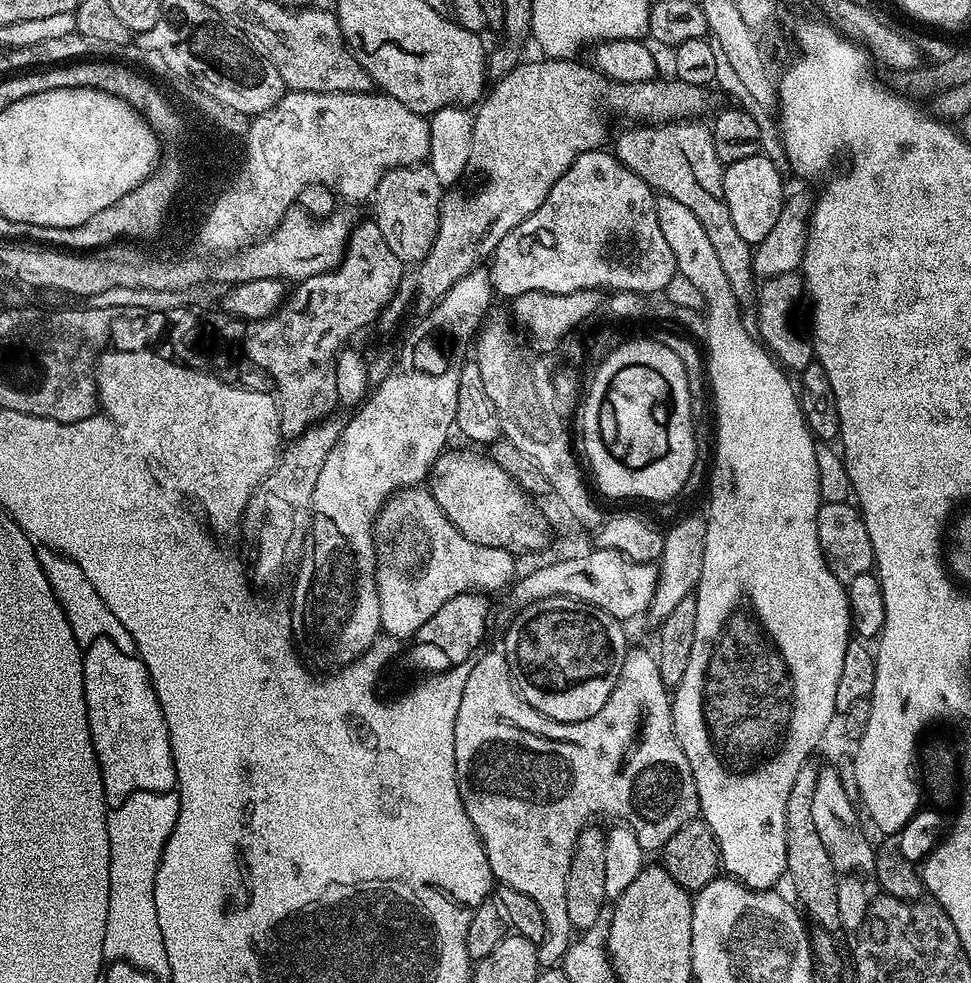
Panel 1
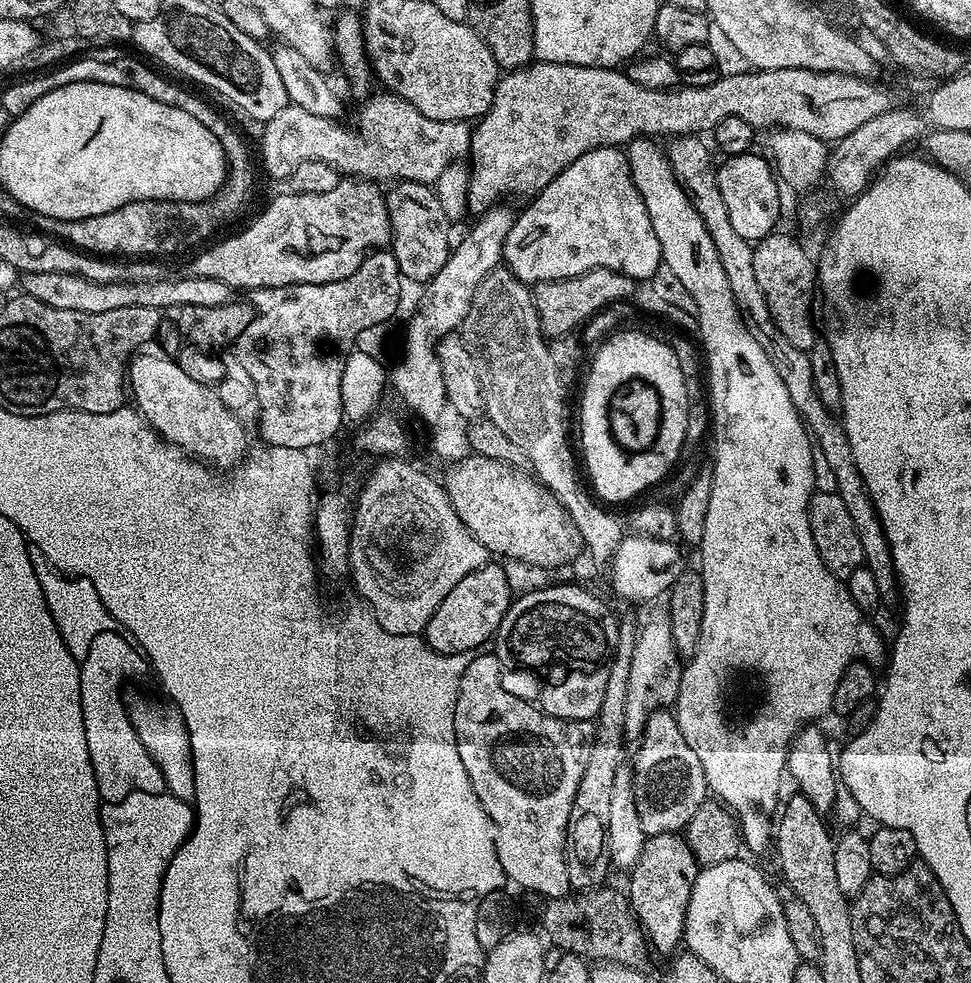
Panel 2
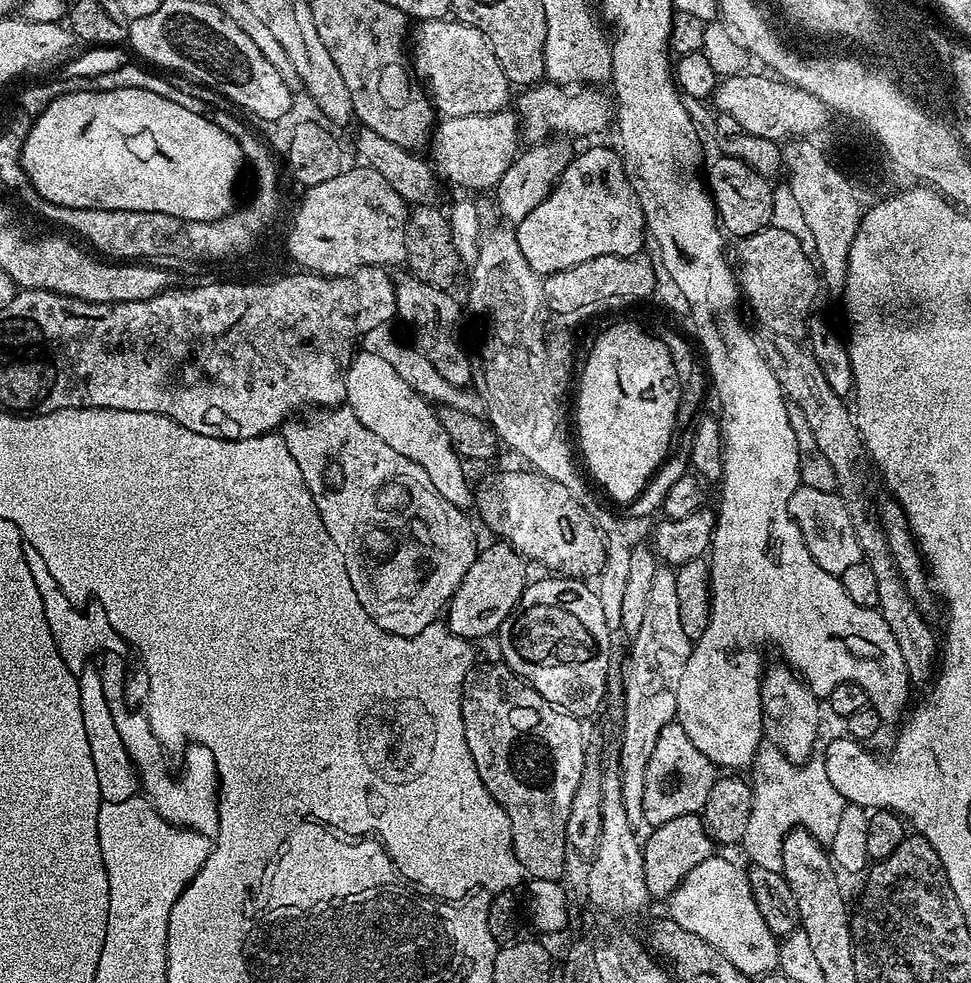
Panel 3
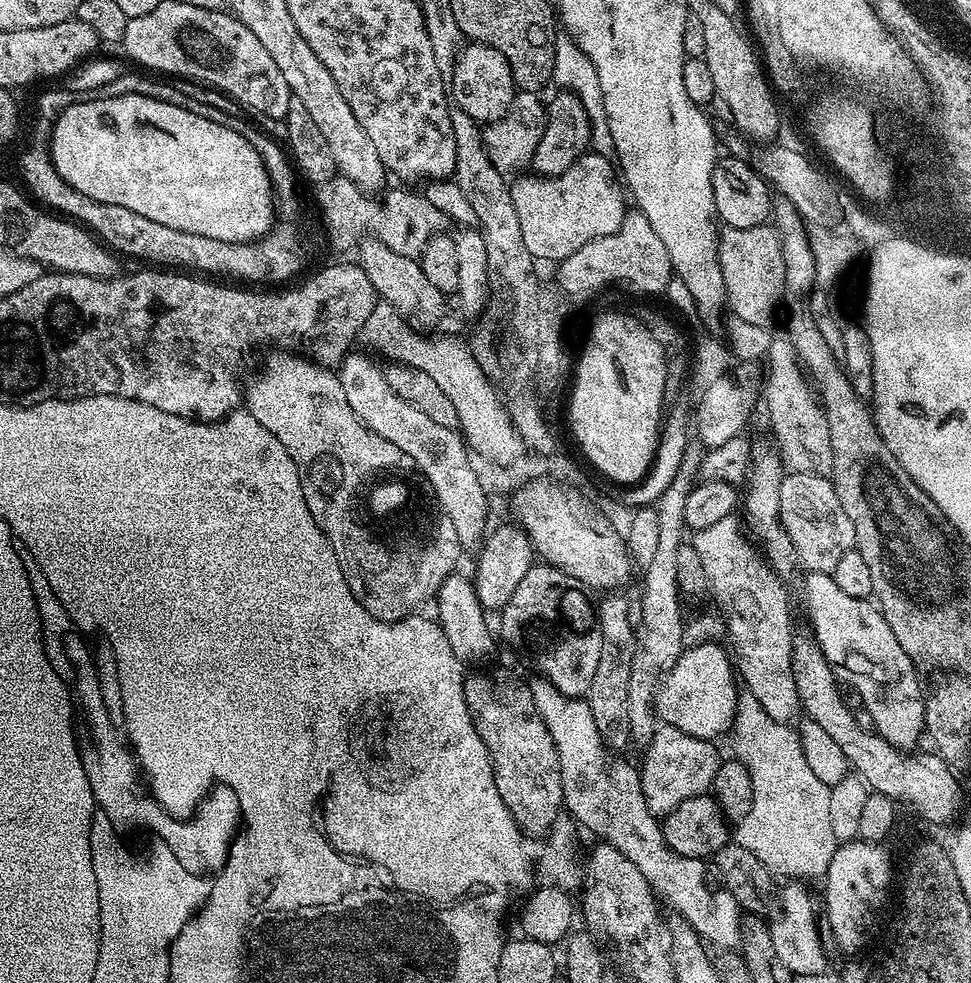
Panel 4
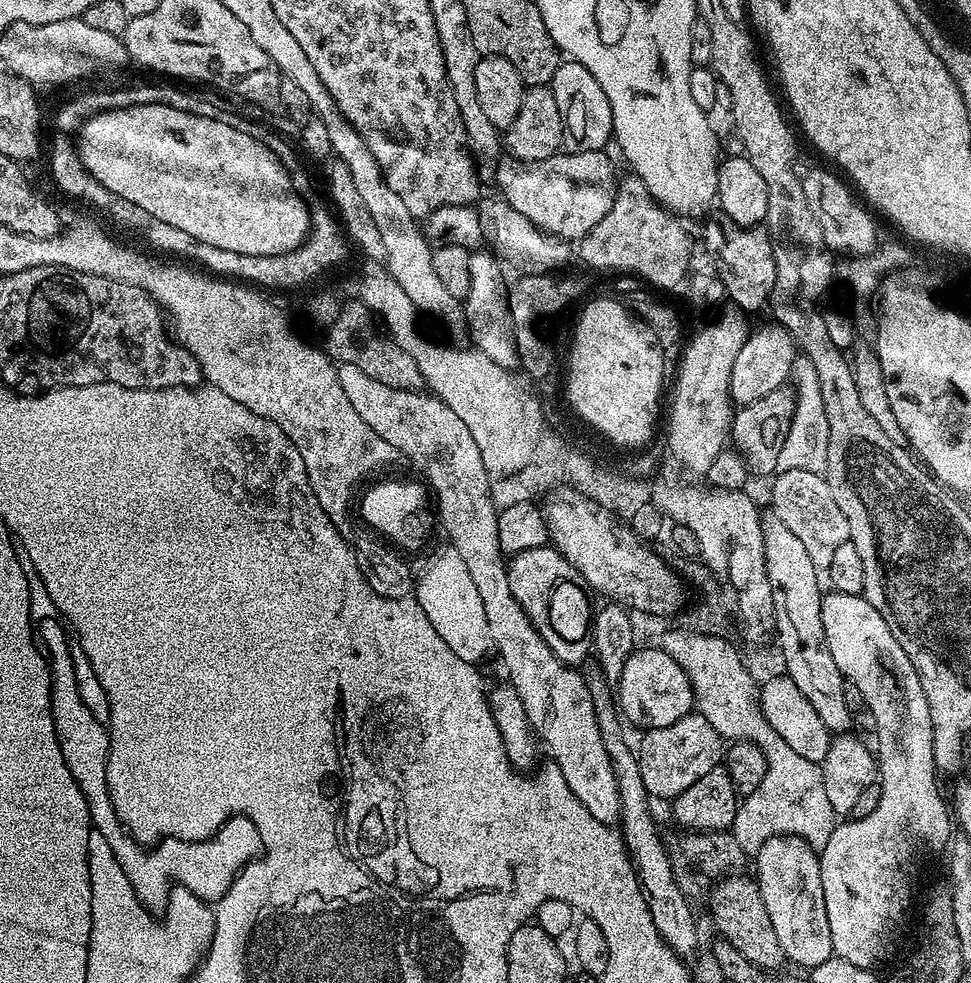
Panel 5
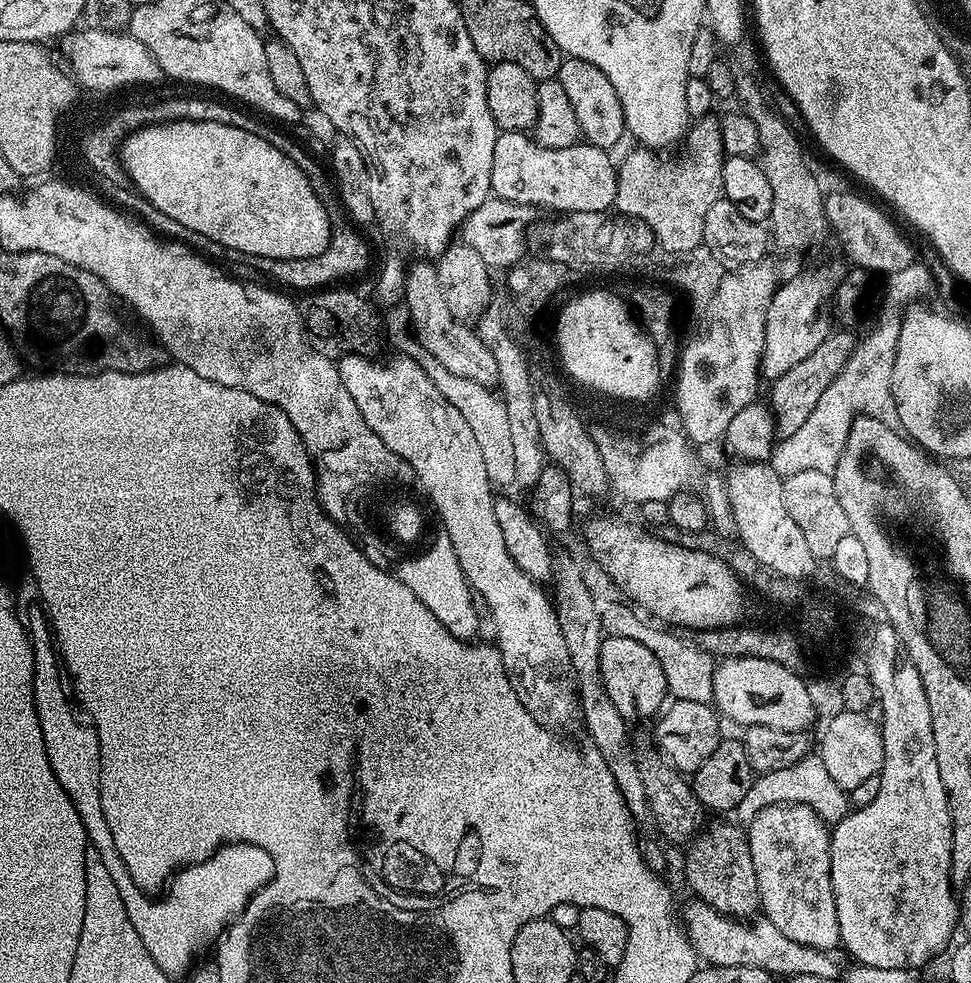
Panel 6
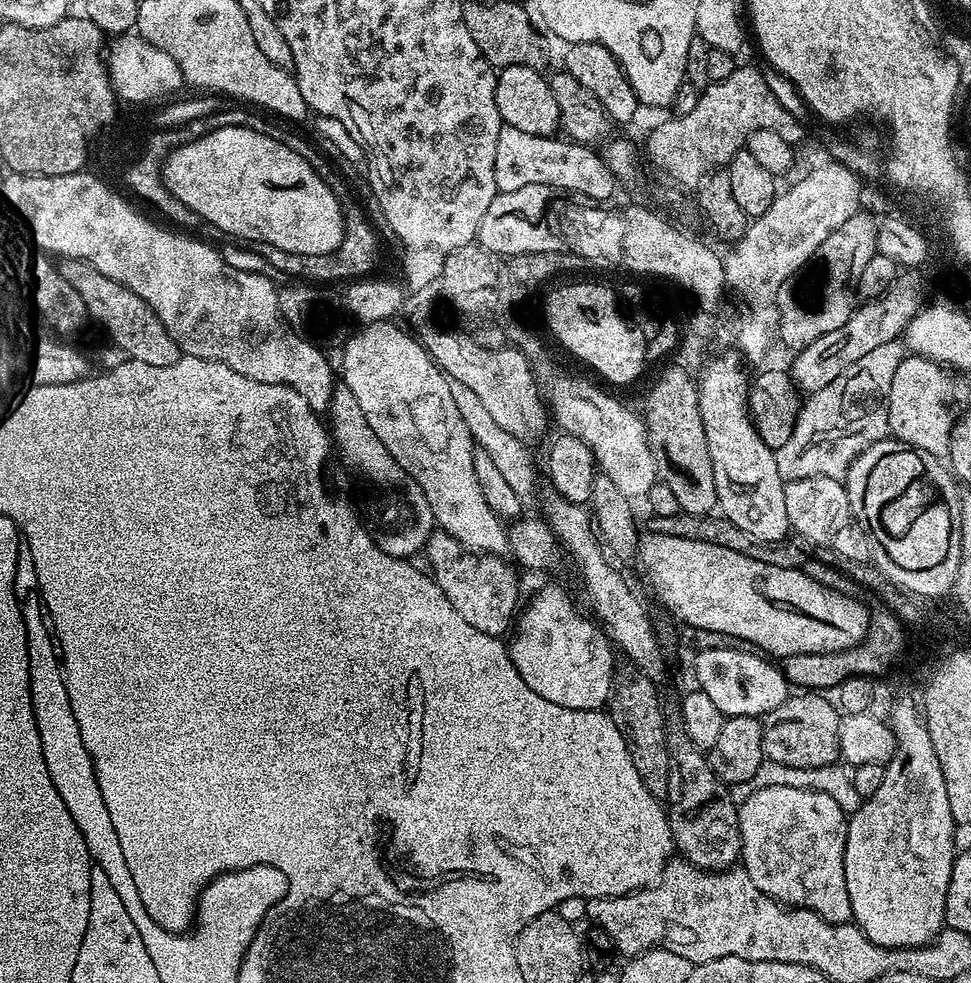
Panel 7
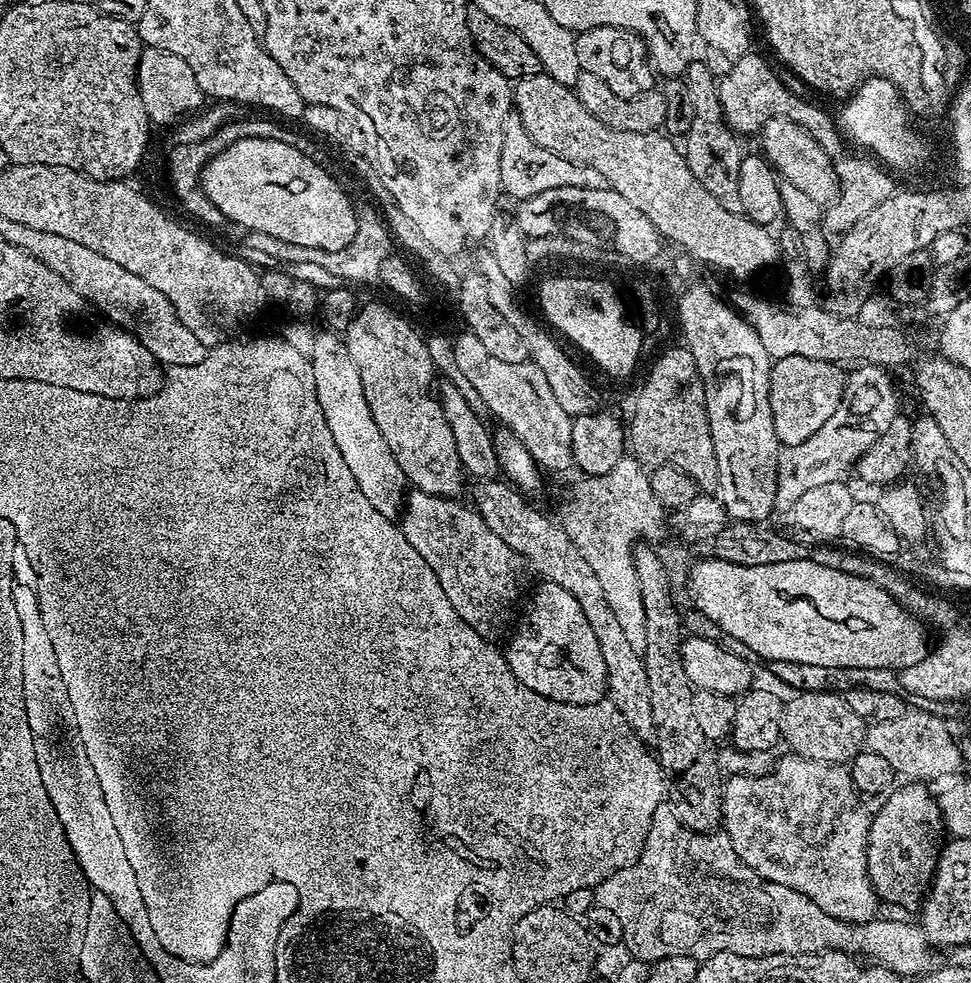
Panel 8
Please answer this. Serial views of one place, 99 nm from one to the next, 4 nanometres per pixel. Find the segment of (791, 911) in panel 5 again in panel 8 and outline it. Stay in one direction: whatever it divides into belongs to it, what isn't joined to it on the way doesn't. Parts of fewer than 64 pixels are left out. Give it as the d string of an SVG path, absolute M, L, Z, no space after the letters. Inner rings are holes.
M787 755L777 762L769 776L732 776L724 780L724 801L720 811L723 831L728 833L738 858L742 858L750 870L770 882L778 882L778 886L790 886L790 890L806 894L806 898L810 898L814 906L822 906L830 918L851 924L877 919L878 897L868 877L870 812L860 805L861 797L852 781L851 771L842 764Z

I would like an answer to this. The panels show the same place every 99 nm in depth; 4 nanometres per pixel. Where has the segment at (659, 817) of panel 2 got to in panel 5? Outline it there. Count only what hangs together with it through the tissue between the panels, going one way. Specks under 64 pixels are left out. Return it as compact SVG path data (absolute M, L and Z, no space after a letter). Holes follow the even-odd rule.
M689 714L678 718L670 726L661 728L650 728L643 733L644 736L638 745L638 757L642 772L642 781L648 790L650 797L657 801L665 800L671 802L682 794L682 790L690 790L698 778L703 778L705 774L710 774L710 770L721 767L722 761L726 756L726 740L720 736L714 726L699 714Z

